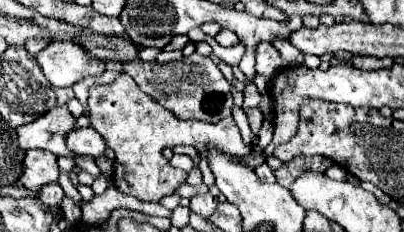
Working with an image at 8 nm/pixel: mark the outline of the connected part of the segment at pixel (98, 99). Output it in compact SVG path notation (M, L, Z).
M120 73L110 85L92 85L88 93L92 127L106 139L108 147L130 147L130 151L116 151L114 185L122 193L130 193L142 201L156 203L164 195L176 193L176 189L186 181L186 171L174 169L162 155L166 147L174 149L178 145L194 145L200 151L204 143L216 143L216 147L226 147L226 151L240 151L242 147L240 129L232 117L214 125L196 119L178 119L150 95L142 93L136 81L126 73Z

